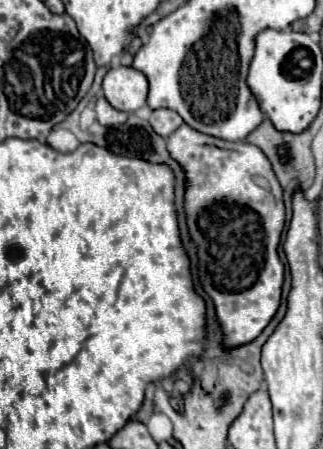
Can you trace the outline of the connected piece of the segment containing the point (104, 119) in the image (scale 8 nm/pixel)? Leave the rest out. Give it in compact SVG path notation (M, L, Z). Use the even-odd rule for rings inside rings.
M103 96L97 98L95 110L97 110L97 120L99 120L103 126L117 126L117 124L123 124L123 122L127 120L127 114L115 110Z

